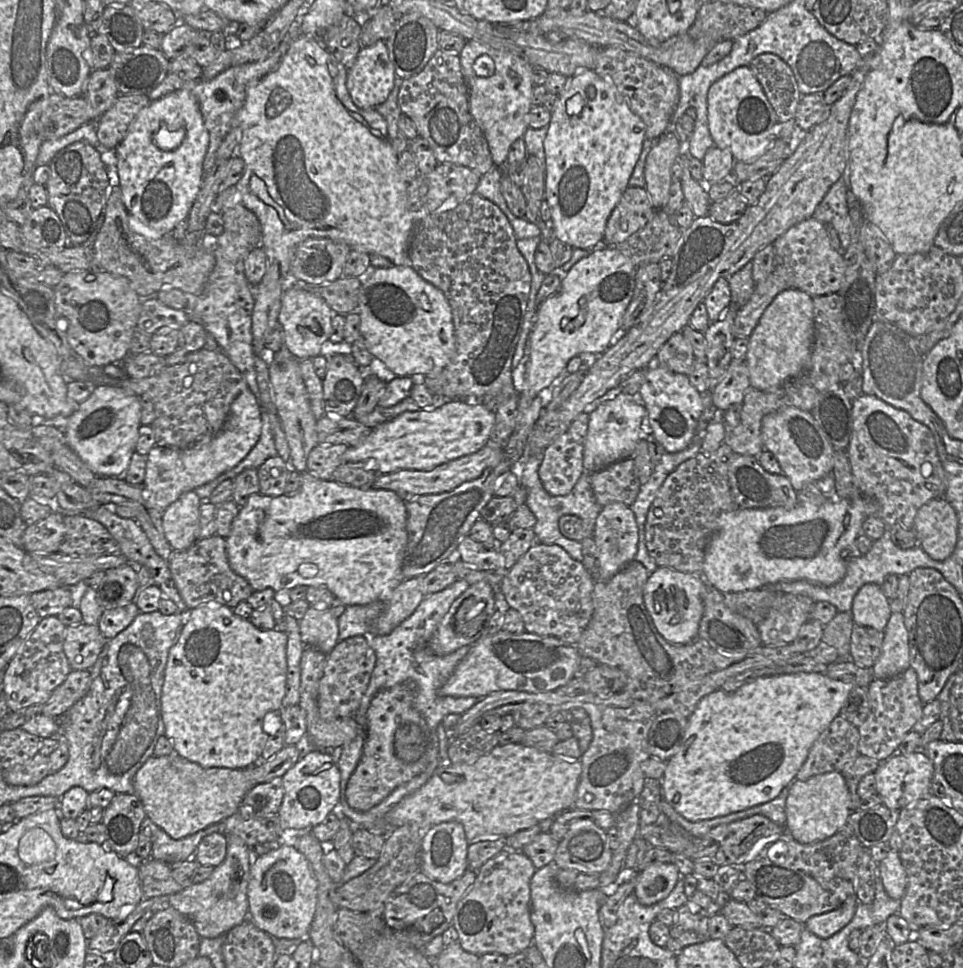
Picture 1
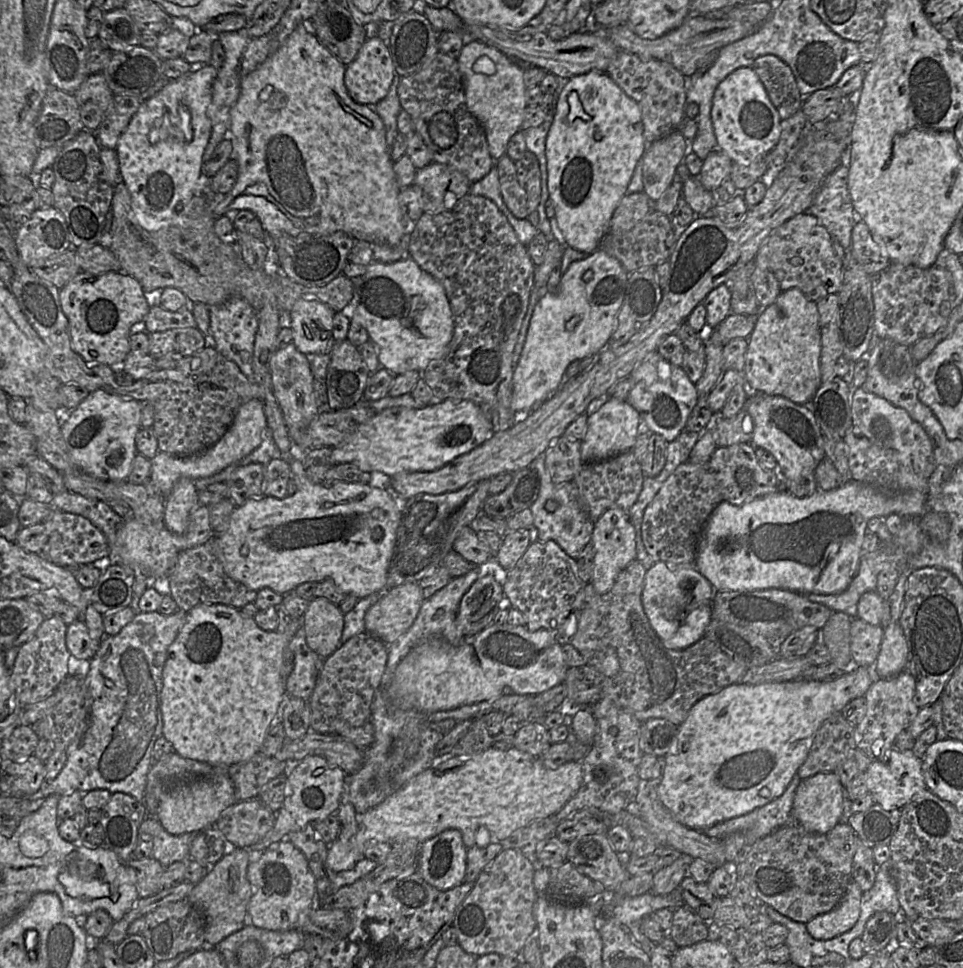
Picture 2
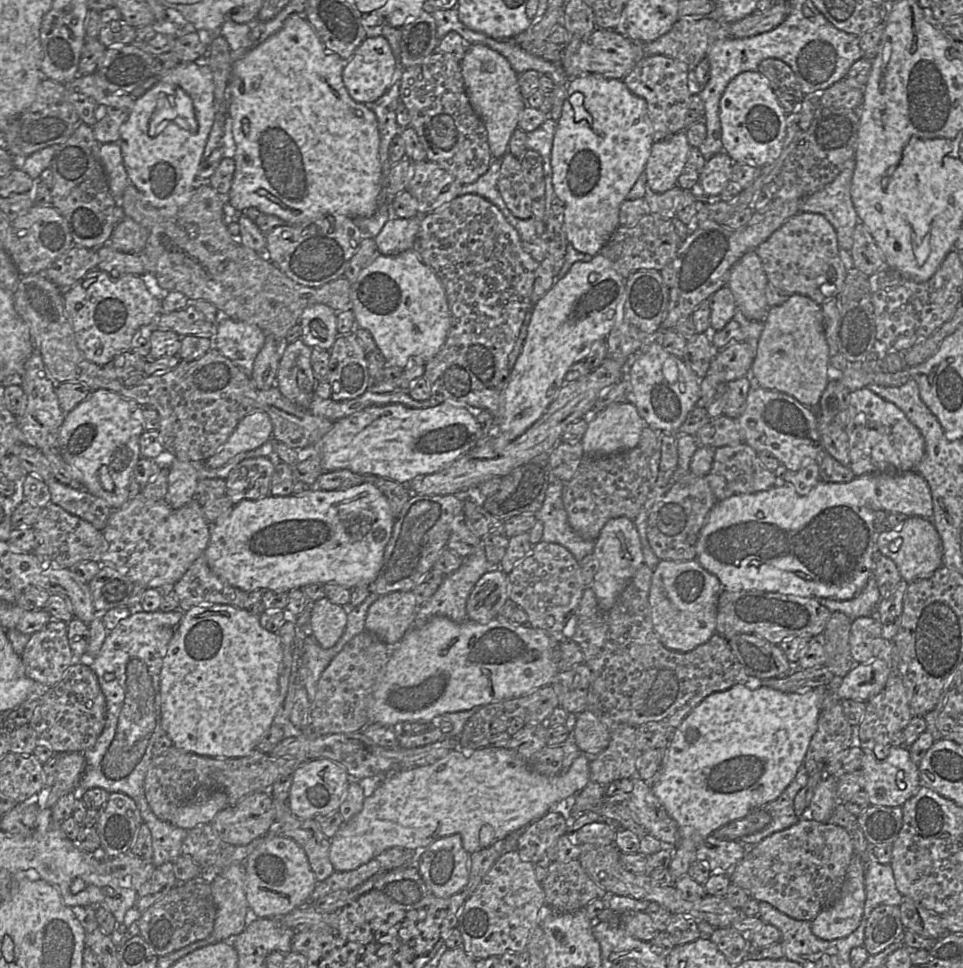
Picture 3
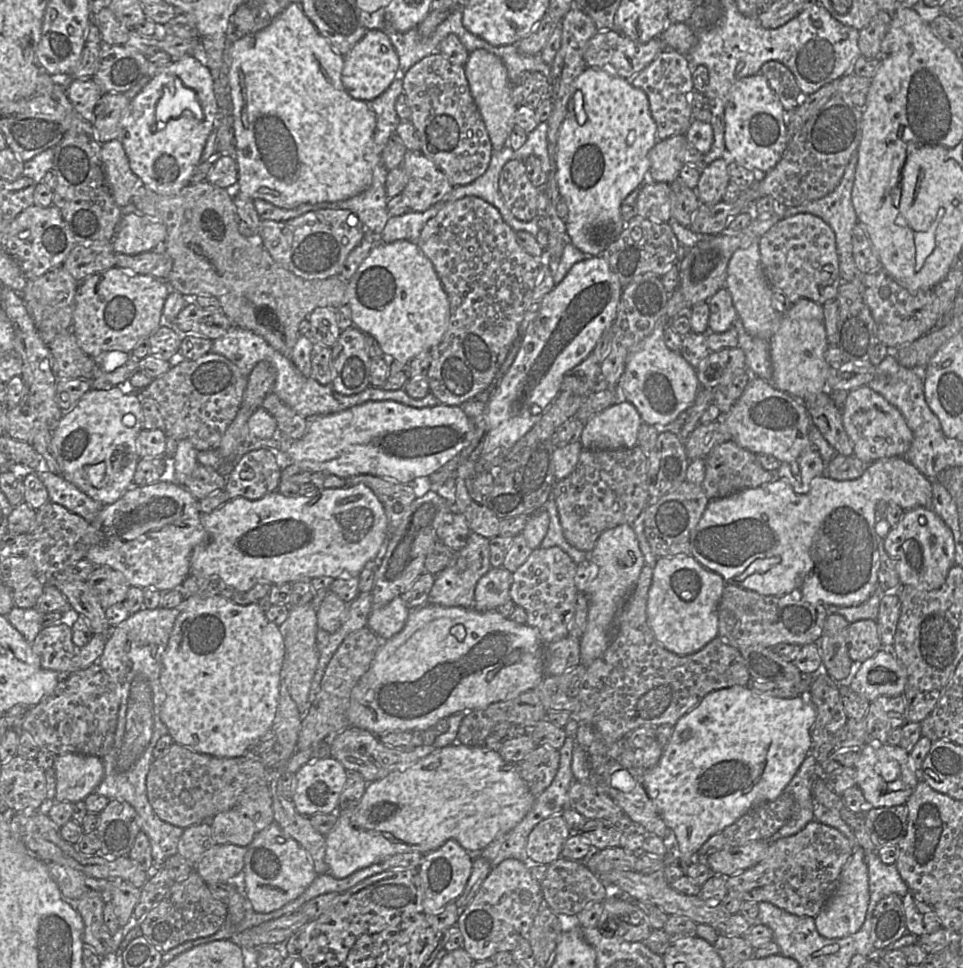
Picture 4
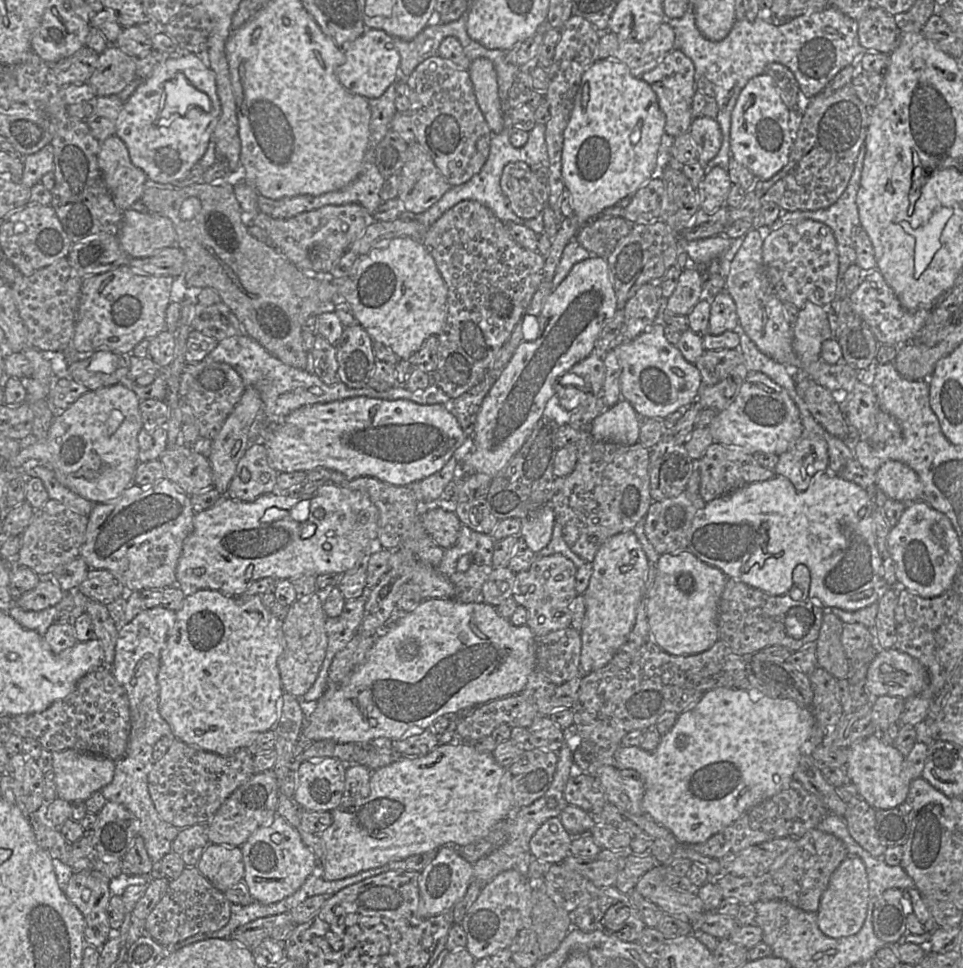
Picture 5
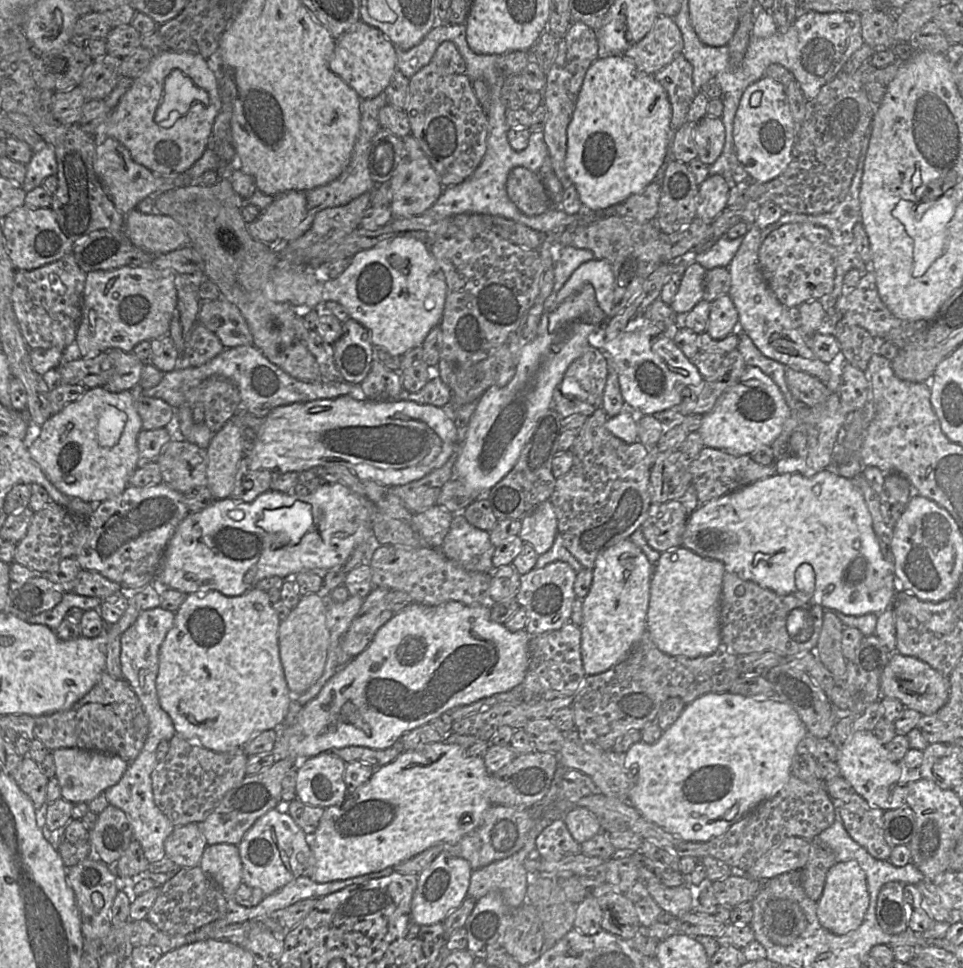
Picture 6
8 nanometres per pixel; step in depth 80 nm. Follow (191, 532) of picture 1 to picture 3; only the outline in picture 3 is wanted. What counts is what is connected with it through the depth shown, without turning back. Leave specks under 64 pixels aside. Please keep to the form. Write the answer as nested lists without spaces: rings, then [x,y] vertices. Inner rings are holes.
[[[165,450],[155,460],[162,467],[168,467],[168,489],[165,501],[170,507],[179,509],[194,499],[199,480],[195,464],[174,458]]]

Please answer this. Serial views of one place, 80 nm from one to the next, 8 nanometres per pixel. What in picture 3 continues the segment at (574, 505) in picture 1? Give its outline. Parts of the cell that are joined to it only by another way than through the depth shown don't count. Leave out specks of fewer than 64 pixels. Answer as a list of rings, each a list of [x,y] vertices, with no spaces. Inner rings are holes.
[[[549,468],[545,499],[534,516],[543,524],[541,542],[563,546],[579,562],[586,555],[593,553],[595,541],[581,538],[570,527],[562,500],[563,487],[564,482],[557,479]]]

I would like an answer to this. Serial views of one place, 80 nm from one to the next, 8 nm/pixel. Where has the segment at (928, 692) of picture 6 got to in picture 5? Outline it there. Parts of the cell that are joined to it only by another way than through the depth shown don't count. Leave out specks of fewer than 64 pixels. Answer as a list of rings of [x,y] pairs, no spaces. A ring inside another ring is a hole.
[[[890,648],[879,649],[870,663],[865,690],[872,699],[885,695],[906,699],[922,693],[928,685],[928,672],[919,661]]]

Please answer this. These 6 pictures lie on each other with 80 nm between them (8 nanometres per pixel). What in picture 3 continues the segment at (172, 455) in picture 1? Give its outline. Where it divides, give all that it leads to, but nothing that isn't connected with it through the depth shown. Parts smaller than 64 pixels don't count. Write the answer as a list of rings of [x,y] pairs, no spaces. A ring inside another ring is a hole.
[[[253,411],[237,424],[226,442],[203,462],[208,468],[219,468],[241,452],[254,450],[272,438],[273,426],[266,412]]]

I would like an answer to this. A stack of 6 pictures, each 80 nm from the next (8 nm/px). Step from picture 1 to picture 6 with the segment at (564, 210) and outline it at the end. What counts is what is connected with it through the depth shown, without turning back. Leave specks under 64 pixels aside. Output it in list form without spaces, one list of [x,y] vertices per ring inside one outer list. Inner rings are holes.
[[[623,54],[601,55],[588,68],[573,117],[567,128],[565,170],[575,186],[583,210],[606,212],[642,192],[654,181],[666,156],[671,125],[671,104],[665,89]]]

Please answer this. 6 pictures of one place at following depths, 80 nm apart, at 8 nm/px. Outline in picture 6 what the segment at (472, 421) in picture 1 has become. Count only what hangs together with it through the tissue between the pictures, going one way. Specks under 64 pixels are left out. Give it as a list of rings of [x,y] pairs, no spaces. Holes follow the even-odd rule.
[[[346,395],[334,399],[320,399],[305,403],[282,405],[272,409],[263,419],[256,440],[245,455],[249,458],[249,467],[251,470],[267,469],[273,474],[283,474],[287,472],[299,473],[327,465],[342,465],[352,471],[359,479],[372,480],[387,487],[395,487],[419,480],[431,471],[442,467],[450,456],[457,451],[458,446],[458,433],[454,420],[450,417],[448,411],[442,407],[430,404],[419,404],[409,400],[371,401],[364,399],[362,396]]]

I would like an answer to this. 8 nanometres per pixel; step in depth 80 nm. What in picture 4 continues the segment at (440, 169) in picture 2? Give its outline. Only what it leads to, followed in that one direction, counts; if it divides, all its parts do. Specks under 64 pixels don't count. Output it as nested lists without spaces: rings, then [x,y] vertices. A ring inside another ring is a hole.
[[[407,150],[402,163],[407,175],[407,183],[401,195],[407,198],[410,211],[424,212],[440,202],[453,189],[447,176],[421,151]]]

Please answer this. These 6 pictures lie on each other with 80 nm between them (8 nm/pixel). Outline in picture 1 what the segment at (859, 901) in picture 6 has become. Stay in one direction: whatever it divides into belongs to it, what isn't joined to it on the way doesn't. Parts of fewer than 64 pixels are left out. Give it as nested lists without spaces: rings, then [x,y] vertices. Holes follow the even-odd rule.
[[[850,895],[838,908],[810,917],[805,922],[805,926],[818,937],[828,938],[852,920],[857,902],[857,895]]]

